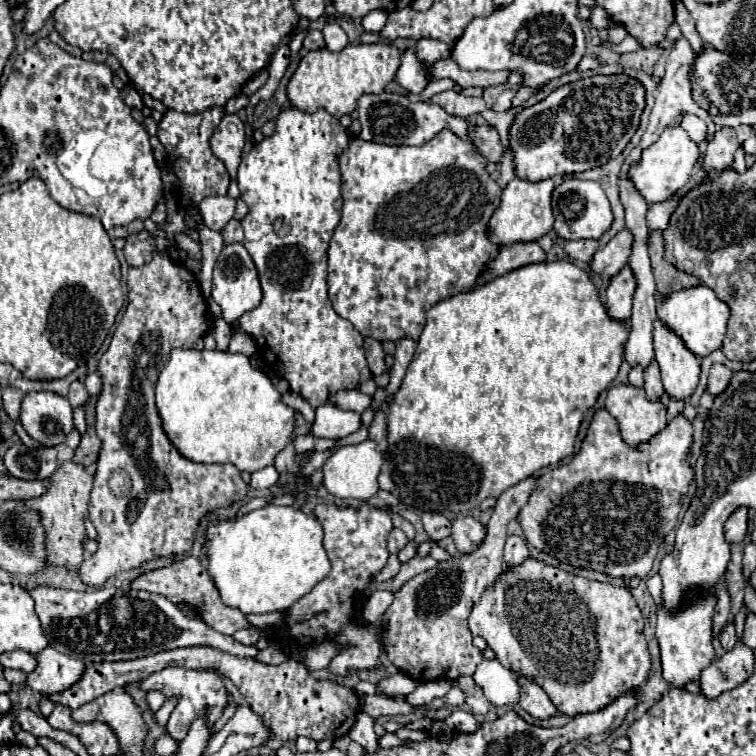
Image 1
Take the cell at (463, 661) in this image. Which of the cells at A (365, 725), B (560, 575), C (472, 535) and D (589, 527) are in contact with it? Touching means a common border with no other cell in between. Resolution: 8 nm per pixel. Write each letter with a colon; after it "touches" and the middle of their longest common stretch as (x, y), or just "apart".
A: apart
B: touches (478, 601)
C: touches (479, 544)
D: touches (528, 497)

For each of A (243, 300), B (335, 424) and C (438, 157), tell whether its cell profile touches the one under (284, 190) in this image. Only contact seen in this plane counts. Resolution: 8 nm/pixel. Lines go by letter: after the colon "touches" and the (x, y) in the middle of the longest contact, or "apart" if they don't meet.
A: touches (259, 280)
B: touches (323, 404)
C: touches (329, 242)

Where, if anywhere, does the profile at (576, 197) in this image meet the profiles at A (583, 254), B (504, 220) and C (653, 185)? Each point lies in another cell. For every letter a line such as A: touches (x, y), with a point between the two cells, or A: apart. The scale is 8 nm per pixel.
A: touches (583, 239)
B: touches (551, 205)
C: apart

